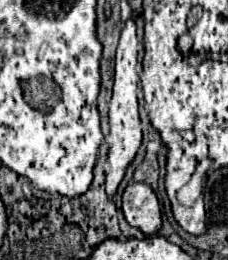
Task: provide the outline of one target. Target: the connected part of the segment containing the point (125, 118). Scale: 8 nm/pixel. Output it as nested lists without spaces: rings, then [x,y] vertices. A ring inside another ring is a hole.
[[[132,20],[126,22],[126,28],[122,30],[120,44],[116,50],[116,78],[112,88],[112,100],[108,108],[108,124],[110,124],[110,148],[108,148],[108,168],[105,174],[105,191],[112,197],[126,172],[126,166],[132,162],[136,150],[142,142],[142,128],[140,128],[140,116],[138,116],[138,50],[136,50],[136,26]]]

